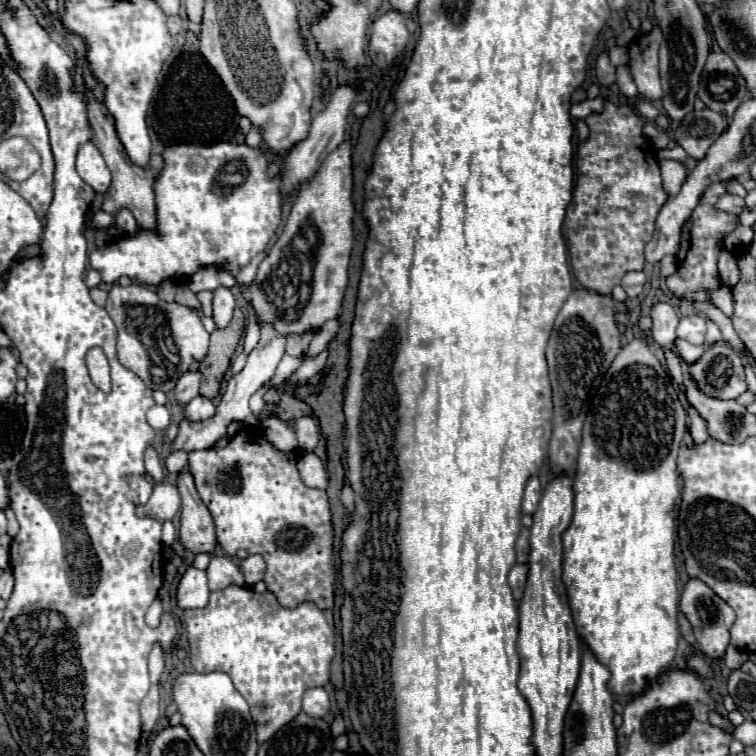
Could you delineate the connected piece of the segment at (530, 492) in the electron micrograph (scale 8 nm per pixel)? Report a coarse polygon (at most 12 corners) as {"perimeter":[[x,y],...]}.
{"perimeter":[[530,477],[524,489],[522,511],[534,513],[542,487],[538,477]]}

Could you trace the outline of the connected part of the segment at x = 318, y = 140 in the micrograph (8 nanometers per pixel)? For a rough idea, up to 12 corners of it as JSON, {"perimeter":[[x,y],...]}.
{"perimeter":[[336,87],[286,159],[282,195],[344,141],[352,87]]}

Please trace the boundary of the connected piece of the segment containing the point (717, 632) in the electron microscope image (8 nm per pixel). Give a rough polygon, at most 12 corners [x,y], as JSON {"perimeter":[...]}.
{"perimeter":[[690,579],[680,613],[690,621],[698,649],[724,655],[732,607],[706,583]]}

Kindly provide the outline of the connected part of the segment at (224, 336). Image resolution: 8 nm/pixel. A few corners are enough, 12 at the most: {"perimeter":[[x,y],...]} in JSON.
{"perimeter":[[236,309],[226,329],[212,331],[200,365],[206,379],[200,395],[214,399],[230,357],[244,335],[244,313]]}

